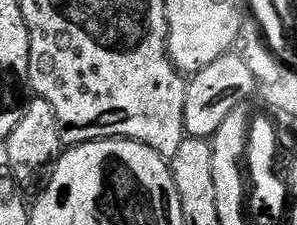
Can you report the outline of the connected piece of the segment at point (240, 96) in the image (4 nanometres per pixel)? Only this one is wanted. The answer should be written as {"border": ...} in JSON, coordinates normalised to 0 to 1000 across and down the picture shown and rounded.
{"border":[[[771,236],[734,253],[721,289],[694,289],[694,307],[657,320],[630,356],[626,520],[620,578],[650,618],[700,618],[724,604],[727,578],[788,502],[808,458],[835,458],[852,436],[848,400],[869,387],[855,329],[842,324],[805,236]]]}

